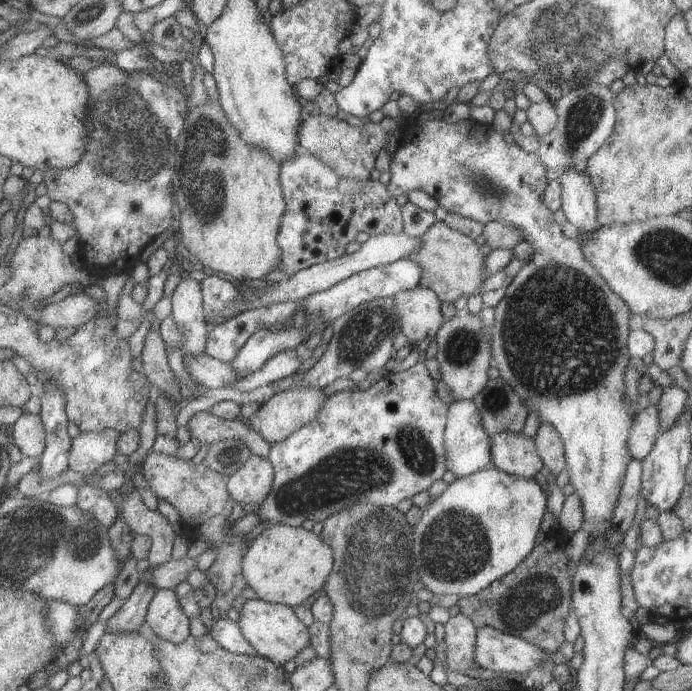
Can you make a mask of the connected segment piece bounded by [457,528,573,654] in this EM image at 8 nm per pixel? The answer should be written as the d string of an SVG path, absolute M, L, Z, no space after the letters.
M562 528L546 533L540 530L530 555L515 570L478 594L460 598L457 604L461 614L470 618L477 628L488 626L532 642L550 654L559 652L558 648L566 641L563 631L572 612L572 572L565 552L569 538L570 534Z

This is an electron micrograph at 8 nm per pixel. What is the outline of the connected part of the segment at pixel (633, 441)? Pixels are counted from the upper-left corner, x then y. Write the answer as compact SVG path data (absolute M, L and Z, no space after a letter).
M650 405L635 415L628 440L628 447L634 459L642 461L652 451L661 434L659 413L658 405Z

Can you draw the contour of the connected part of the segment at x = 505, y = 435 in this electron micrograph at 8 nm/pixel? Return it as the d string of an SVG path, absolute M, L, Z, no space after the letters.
M502 432L490 437L491 460L497 470L517 478L535 479L542 469L534 440L522 432Z

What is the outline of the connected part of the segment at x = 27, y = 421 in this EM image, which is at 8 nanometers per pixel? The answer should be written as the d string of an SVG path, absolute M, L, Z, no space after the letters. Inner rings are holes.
M23 413L12 426L12 438L23 457L41 458L46 449L46 432L40 414Z

